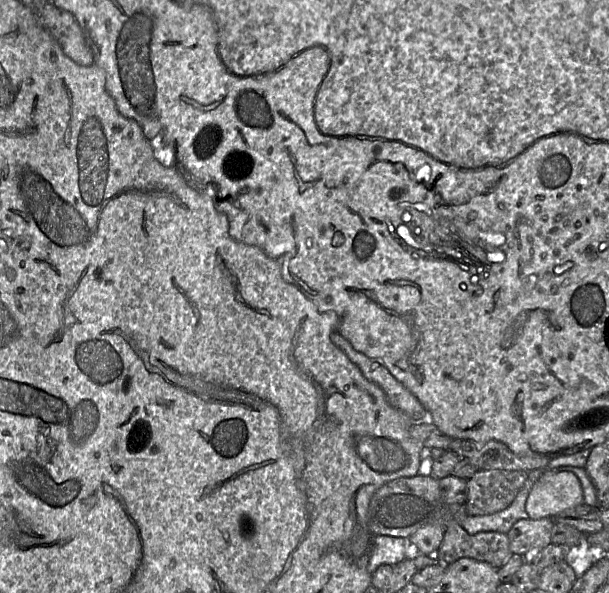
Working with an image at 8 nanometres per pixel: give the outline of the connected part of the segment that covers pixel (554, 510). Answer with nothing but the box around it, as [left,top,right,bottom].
[525,471,583,520]

